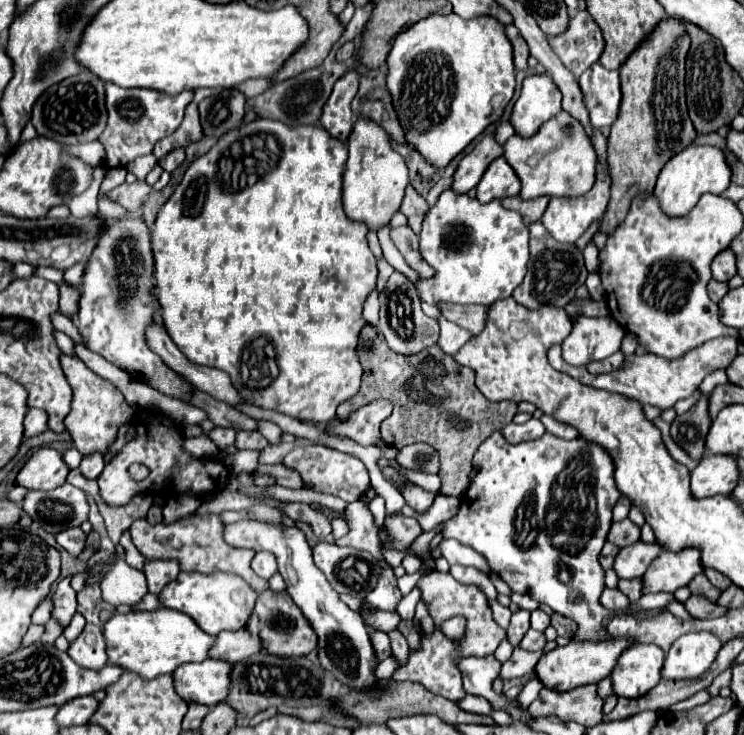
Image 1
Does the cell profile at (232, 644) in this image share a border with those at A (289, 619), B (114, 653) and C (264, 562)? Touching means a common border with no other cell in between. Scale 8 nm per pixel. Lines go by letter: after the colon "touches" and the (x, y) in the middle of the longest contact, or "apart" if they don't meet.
A: touches (255, 636)
B: touches (211, 646)
C: apart

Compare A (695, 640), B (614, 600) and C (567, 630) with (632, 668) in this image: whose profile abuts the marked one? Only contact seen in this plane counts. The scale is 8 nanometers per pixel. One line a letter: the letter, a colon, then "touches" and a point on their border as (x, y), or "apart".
A: touches (662, 665)
B: apart
C: apart

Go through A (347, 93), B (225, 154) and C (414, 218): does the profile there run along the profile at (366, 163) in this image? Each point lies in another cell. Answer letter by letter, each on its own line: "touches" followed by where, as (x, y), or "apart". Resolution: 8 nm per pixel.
A: touches (351, 128)
B: touches (342, 192)
C: touches (403, 196)

